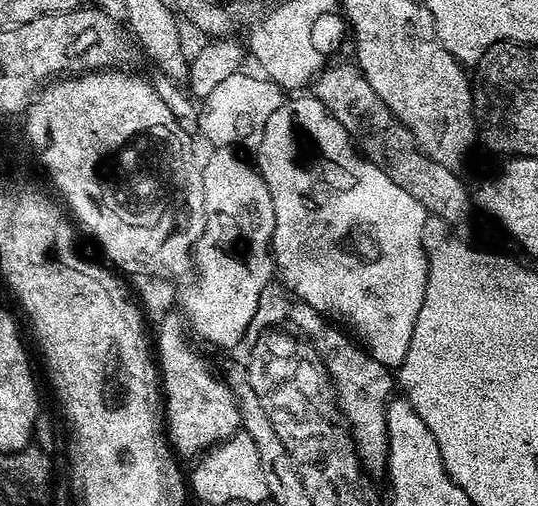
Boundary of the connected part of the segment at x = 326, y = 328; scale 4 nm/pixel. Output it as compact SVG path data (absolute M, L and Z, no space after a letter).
M297 300L296 305L292 305L288 309L288 321L293 330L299 336L311 341L316 348L316 354L320 356L324 364L324 372L329 381L332 383L334 396L338 402L338 408L342 414L343 420L346 422L347 428L352 435L352 445L356 454L360 456L361 466L369 474L383 474L388 468L388 403L394 396L392 390L392 381L394 385L394 373L387 365L383 365L370 356L351 336L347 337L343 333L343 328L335 329L329 318L323 313L319 313L314 307L310 307L306 302Z

